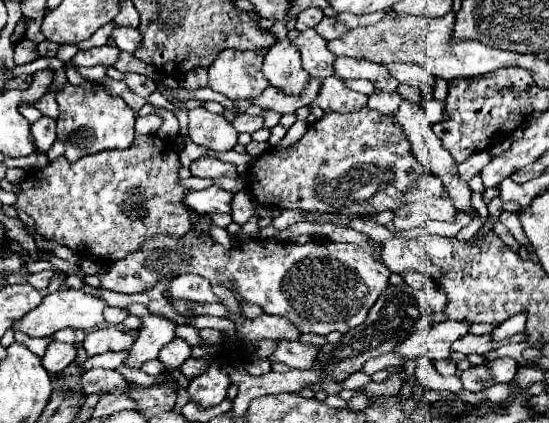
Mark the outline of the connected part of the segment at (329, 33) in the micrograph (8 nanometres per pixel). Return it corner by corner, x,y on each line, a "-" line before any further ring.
322,18
322,22
320,24
316,24
316,28
314,28
324,40
334,40
334,38
338,38
338,36
342,36
348,28
346,26
342,26
340,22
336,22
334,18

